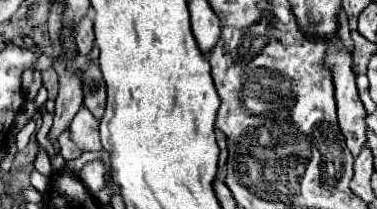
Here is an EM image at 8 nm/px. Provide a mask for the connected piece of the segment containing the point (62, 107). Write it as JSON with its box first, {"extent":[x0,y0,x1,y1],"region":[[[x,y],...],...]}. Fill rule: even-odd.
{"extent":[49,58,83,144],"region":[[[63,58],[57,60],[53,68],[59,74],[59,96],[55,100],[55,122],[49,132],[51,144],[55,144],[55,140],[59,140],[59,136],[69,128],[73,116],[83,104],[83,92],[81,92],[81,82],[79,82],[81,72],[75,72],[75,74],[65,72]]]}

